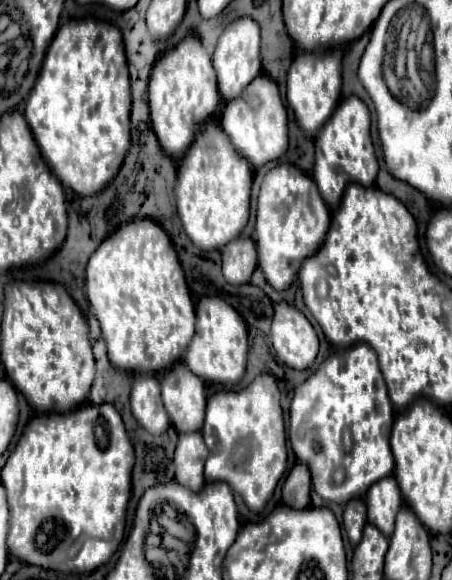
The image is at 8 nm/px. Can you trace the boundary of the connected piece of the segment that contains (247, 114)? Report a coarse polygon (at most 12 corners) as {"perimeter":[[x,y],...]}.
{"perimeter":[[258,75],[220,127],[252,169],[288,149],[278,85]]}

